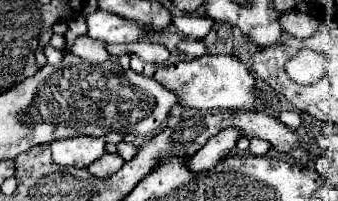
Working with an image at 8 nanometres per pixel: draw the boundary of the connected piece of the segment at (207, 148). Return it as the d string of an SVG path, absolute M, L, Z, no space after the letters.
M225 128L217 136L209 138L207 144L189 160L189 168L193 172L209 170L213 168L219 160L229 156L229 152L237 146L239 138L243 138L243 132L239 128Z

